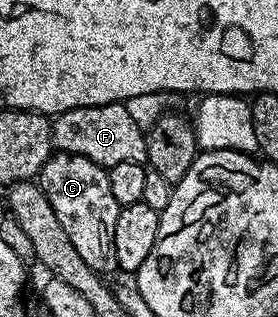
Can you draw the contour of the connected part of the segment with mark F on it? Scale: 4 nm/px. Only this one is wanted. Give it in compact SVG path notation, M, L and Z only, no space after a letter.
M124 102L72 108L58 114L52 122L53 146L58 152L83 155L106 169L125 161L146 162L144 130L128 114Z

